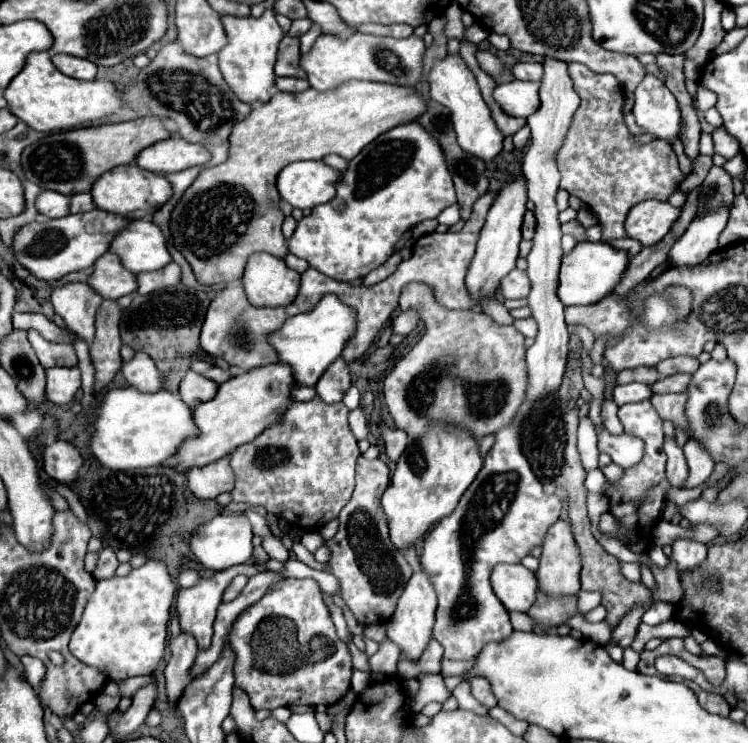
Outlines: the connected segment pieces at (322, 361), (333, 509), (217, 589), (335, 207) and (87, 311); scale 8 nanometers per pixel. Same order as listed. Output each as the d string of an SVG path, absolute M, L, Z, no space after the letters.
M327 295L325 299L319 301L319 305L313 311L295 315L287 319L281 329L273 331L269 335L269 345L277 351L277 361L291 367L297 385L315 387L321 373L329 367L329 363L333 363L341 355L347 339L353 333L355 333L355 311L343 305L335 295Z
M319 395L305 403L291 403L277 423L269 425L251 443L237 447L229 455L231 467L235 471L235 487L231 491L233 501L263 505L269 513L285 519L289 525L313 531L339 517L339 511L345 503L349 503L349 497L353 493L355 463L361 455L347 417L349 409L345 409L343 403L327 405Z
M237 565L237 567L231 567L231 569L225 569L225 571L219 571L215 573L211 579L201 579L195 587L191 589L179 589L177 591L177 617L179 617L179 627L183 633L189 633L195 637L199 649L209 649L211 647L211 639L213 639L213 621L215 621L215 615L217 615L217 607L221 603L221 595L225 591L225 587L231 583L231 579L235 575L247 575L247 577L253 577L257 573L257 567L255 565Z
M405 123L369 143L369 169L367 147L349 161L343 179L337 183L337 195L331 201L317 205L307 217L301 219L287 245L293 255L305 259L313 269L325 273L327 277L335 277L337 281L349 283L353 279L365 277L375 267L383 265L393 253L393 245L407 229L425 219L439 217L443 209L455 203L457 195L441 145L437 145L437 139L429 135L419 123Z
M67 283L63 287L55 287L51 295L51 303L55 313L63 317L67 327L87 345L93 343L95 335L95 311L101 305L101 297L89 289L87 283Z

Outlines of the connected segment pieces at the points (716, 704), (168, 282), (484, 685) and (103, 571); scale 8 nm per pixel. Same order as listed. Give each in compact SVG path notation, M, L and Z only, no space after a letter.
M683 681L683 683L685 683L689 689L695 691L697 701L699 701L699 705L701 705L705 711L715 713L715 715L721 715L721 717L727 717L727 715L729 715L731 707L727 705L727 701L725 701L723 697L715 697L713 693L703 691L699 685L695 685L695 683L691 683L691 681Z
M169 263L163 269L149 271L149 273L137 273L137 293L147 295L163 287L177 285L181 277L181 269L177 263Z
M473 677L471 681L471 693L473 693L473 697L479 701L479 703L483 703L485 707L495 707L497 705L497 699L493 697L493 693L491 693L491 689L489 689L489 681L483 681L481 677Z
M105 547L101 553L99 553L99 563L97 563L97 569L93 571L93 577L95 579L109 579L115 575L115 569L117 569L119 561L117 561L117 555L111 547Z

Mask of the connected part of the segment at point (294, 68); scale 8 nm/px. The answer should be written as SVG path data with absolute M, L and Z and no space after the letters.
M285 35L281 45L279 45L279 59L275 65L275 75L277 77L299 77L305 79L305 71L299 65L301 53L299 53L299 39Z

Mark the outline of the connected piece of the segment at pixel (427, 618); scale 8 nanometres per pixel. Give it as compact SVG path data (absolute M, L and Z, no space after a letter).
M421 569L417 573L413 573L413 577L407 581L401 597L399 597L399 605L397 611L393 613L393 617L387 621L387 637L399 645L401 653L407 659L419 659L425 645L431 639L431 629L435 623L435 607L437 607L437 593L433 583L429 581L429 575Z

